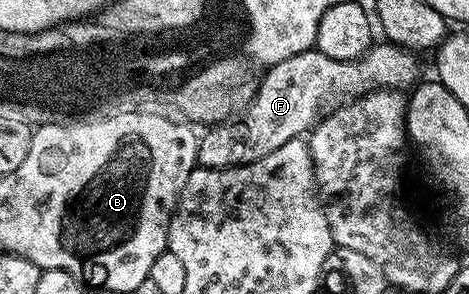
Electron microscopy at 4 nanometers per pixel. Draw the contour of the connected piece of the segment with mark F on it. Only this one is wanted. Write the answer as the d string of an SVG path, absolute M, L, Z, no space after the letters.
M380 41L369 47L364 55L350 61L338 61L313 49L273 63L265 70L268 72L245 115L217 122L207 128L205 135L199 136L196 162L210 169L241 167L274 153L274 149L282 149L286 141L307 136L322 113L333 105L368 95L371 91L407 92L421 82L420 63L416 59L419 59L417 52Z

